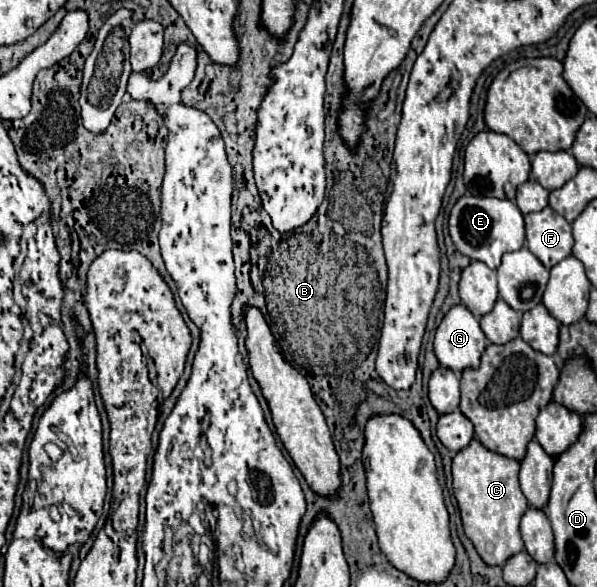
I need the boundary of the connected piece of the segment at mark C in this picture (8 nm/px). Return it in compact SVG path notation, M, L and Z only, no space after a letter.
M472 439L470 445L458 451L452 461L454 497L458 501L464 533L474 543L484 563L502 567L506 559L524 549L518 525L528 509L528 501L520 491L518 471L518 461L488 451L478 439Z

